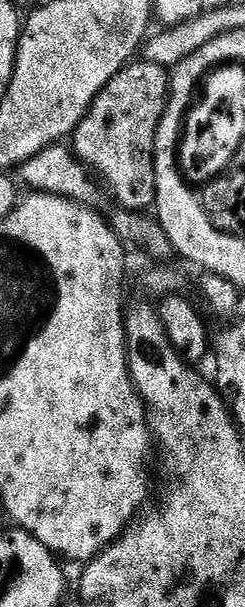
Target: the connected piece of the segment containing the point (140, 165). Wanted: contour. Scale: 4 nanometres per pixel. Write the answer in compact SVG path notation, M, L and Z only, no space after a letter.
M127 64L98 92L72 134L72 152L106 180L123 210L146 211L153 206L156 195L154 133L168 93L168 73L161 65L134 64Z

